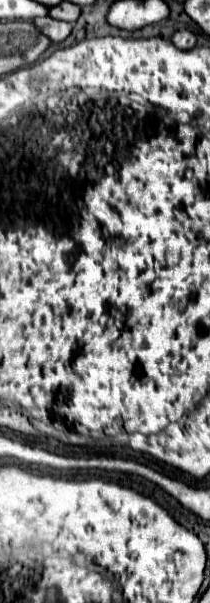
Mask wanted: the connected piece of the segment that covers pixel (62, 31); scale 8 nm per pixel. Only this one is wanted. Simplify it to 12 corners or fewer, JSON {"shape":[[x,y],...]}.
{"shape":[[51,17],[33,23],[53,43],[65,41],[71,23]]}

